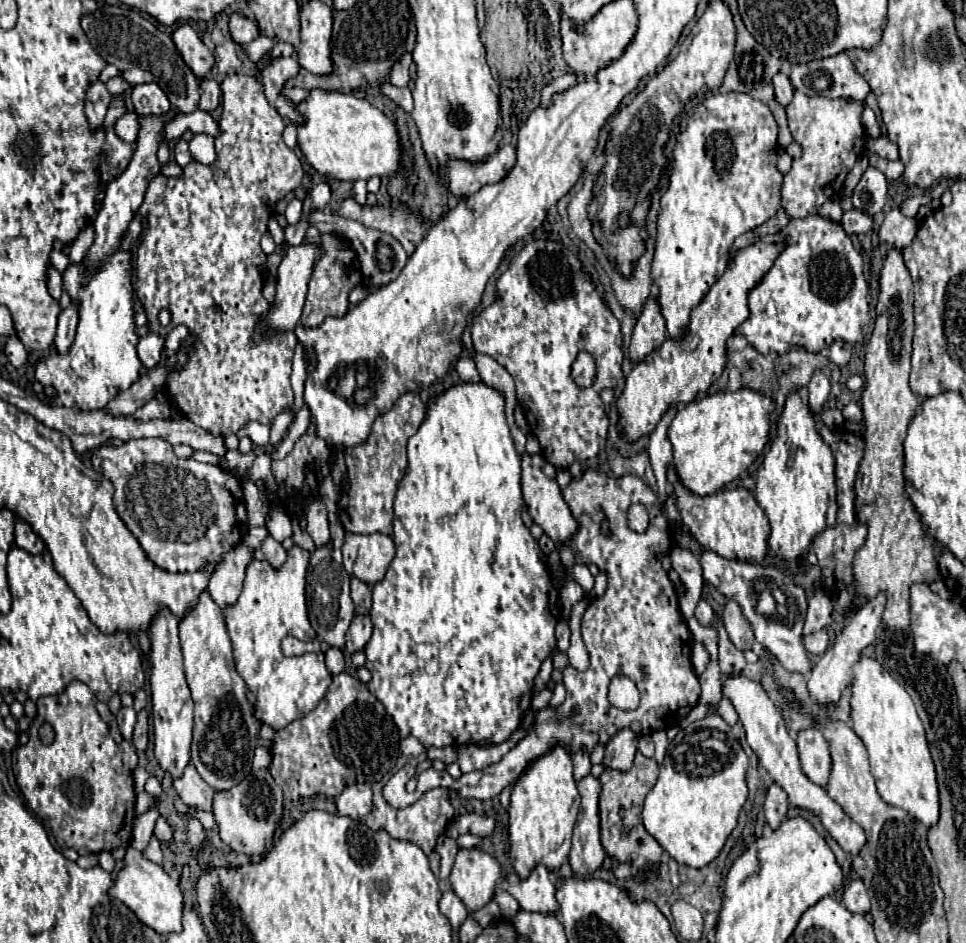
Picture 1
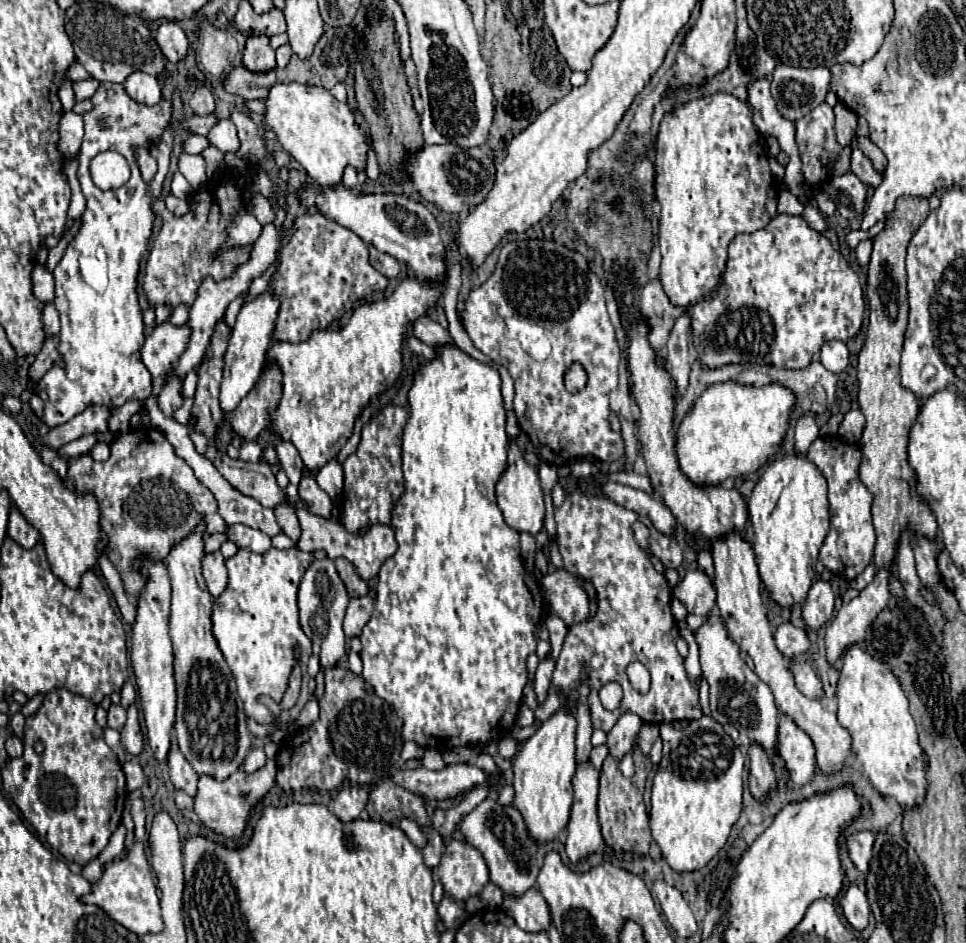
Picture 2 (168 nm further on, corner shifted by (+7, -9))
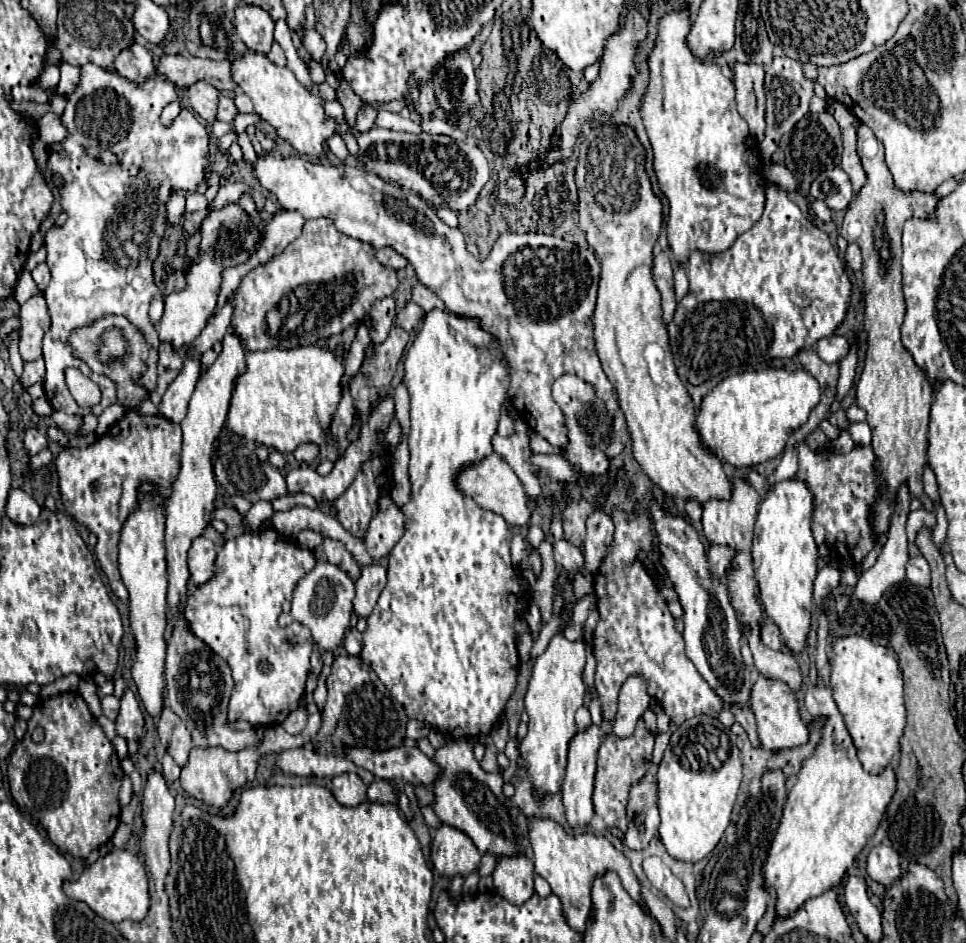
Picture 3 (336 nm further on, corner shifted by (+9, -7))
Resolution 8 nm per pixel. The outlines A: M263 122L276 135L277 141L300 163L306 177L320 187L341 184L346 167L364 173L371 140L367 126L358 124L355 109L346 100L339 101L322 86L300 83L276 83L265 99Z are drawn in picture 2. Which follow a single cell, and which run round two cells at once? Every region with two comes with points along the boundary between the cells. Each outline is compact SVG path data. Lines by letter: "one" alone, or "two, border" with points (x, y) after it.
A: one

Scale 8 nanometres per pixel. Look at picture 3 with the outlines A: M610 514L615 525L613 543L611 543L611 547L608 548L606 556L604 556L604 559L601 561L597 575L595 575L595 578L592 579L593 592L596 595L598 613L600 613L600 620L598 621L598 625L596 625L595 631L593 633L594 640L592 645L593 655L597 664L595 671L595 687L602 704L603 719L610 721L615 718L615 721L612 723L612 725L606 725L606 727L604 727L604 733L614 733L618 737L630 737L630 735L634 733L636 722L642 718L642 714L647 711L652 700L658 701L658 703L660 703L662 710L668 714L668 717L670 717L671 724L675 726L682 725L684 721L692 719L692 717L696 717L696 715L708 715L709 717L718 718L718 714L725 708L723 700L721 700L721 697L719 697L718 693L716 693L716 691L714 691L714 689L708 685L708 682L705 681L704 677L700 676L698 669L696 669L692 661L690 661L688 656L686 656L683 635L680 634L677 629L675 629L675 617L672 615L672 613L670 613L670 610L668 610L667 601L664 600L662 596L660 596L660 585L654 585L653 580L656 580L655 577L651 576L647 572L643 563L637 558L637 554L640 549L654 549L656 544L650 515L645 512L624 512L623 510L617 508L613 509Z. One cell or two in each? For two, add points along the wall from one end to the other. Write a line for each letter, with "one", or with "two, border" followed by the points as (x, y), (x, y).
A: two, border (652, 699), (643, 677), (639, 673), (631, 674), (618, 691), (615, 717)

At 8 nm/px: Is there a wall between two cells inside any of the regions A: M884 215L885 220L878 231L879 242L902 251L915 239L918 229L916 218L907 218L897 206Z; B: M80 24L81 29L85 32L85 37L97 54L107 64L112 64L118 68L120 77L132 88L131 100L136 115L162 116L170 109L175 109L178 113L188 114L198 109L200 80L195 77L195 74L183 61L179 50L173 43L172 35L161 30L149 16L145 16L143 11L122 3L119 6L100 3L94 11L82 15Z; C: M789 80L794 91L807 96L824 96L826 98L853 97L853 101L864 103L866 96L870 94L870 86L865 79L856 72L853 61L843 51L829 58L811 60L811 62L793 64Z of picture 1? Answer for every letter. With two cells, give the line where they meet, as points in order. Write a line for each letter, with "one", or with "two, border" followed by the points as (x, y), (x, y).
A: one
B: two, border (131, 87), (136, 83), (154, 81), (166, 94), (172, 108)
C: one

